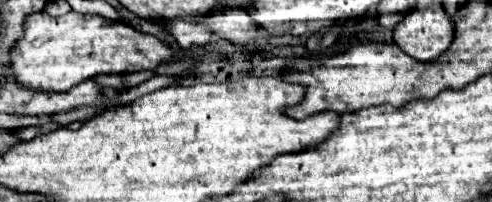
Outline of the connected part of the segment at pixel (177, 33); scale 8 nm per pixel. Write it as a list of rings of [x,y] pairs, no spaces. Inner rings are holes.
[[[173,22],[171,30],[163,28],[163,32],[171,34],[181,48],[189,48],[193,44],[209,44],[213,40],[213,32],[205,28],[205,24],[189,24],[189,22]]]

